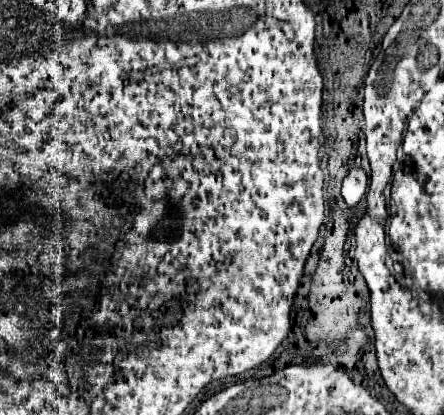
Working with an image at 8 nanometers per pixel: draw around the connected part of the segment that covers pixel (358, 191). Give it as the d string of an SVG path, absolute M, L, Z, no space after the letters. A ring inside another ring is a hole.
M353 168L343 180L341 196L349 208L357 208L365 196L365 192L367 192L367 174L361 168Z

